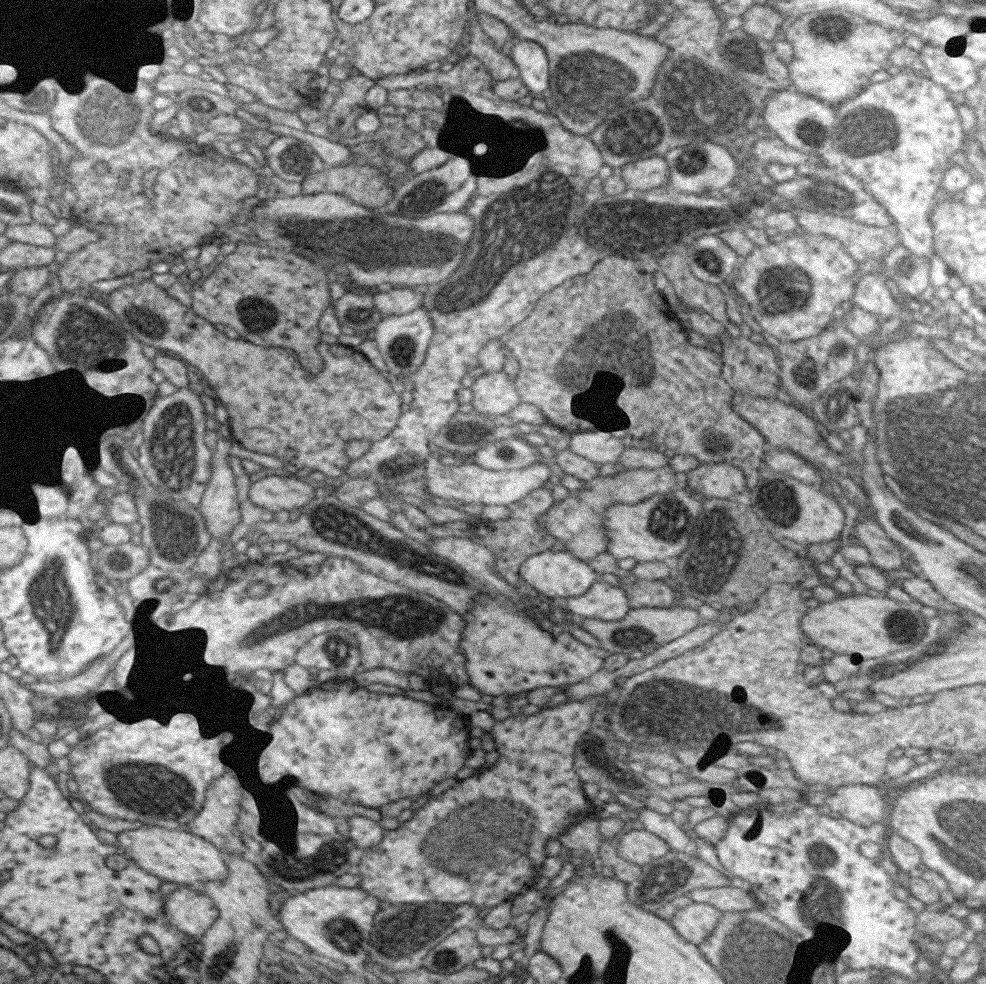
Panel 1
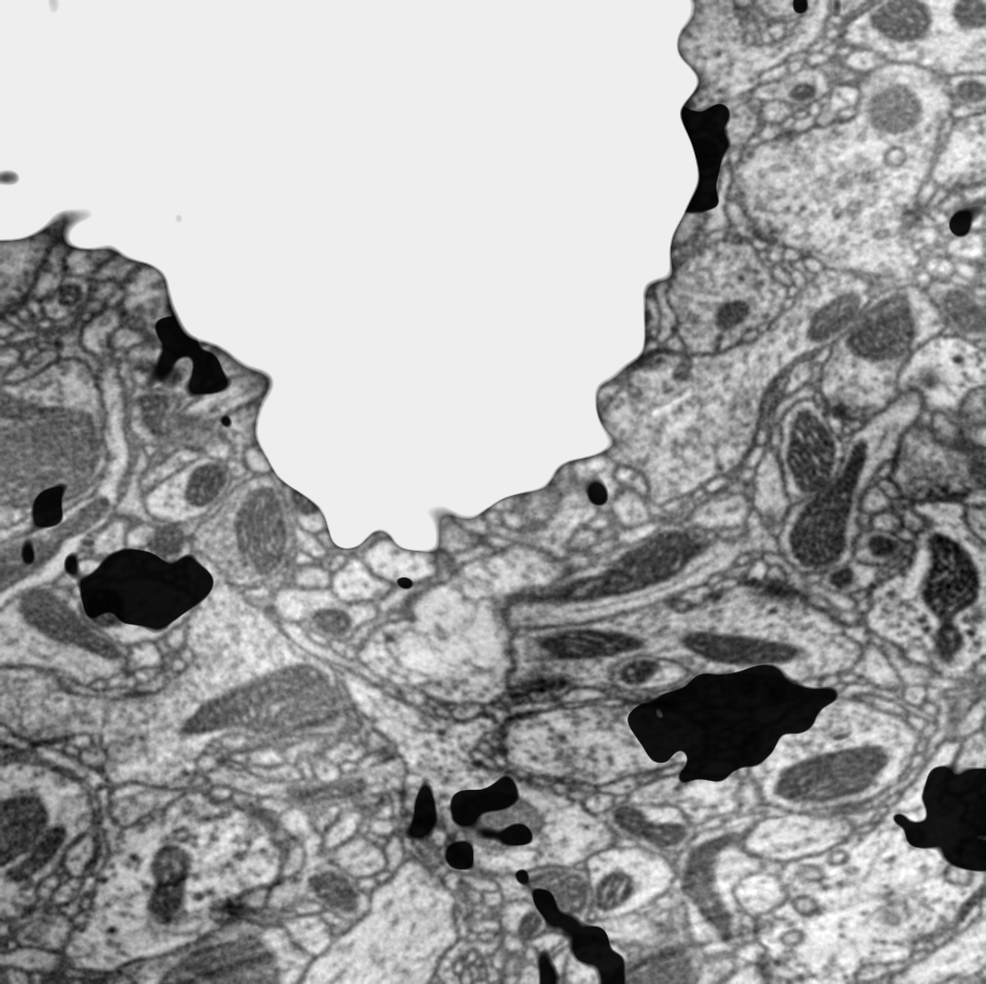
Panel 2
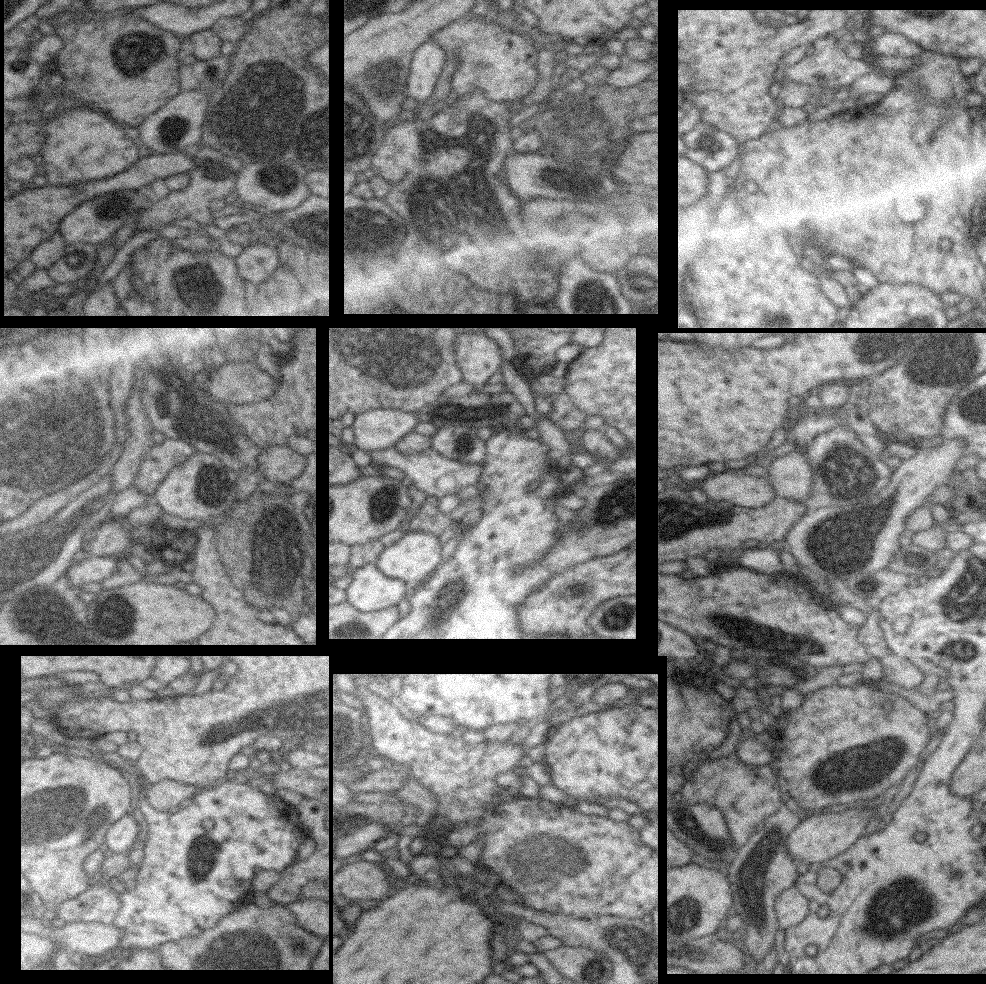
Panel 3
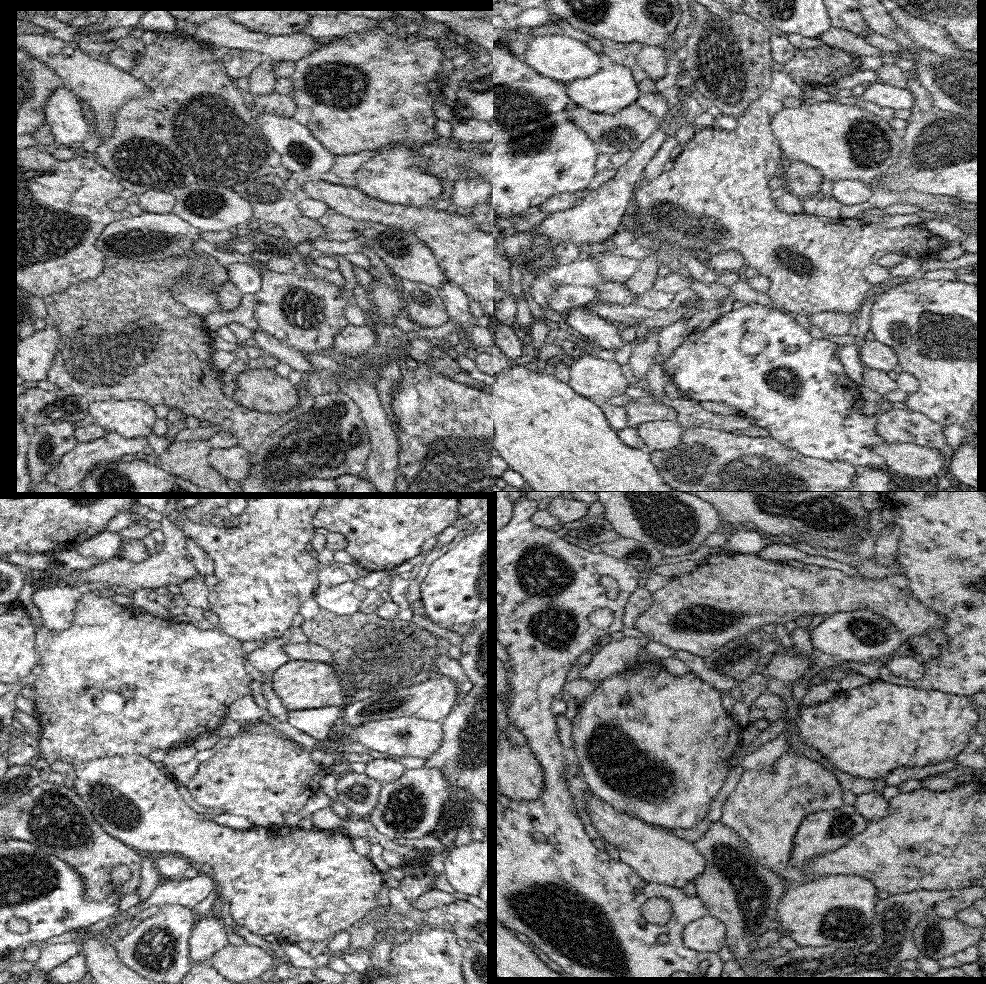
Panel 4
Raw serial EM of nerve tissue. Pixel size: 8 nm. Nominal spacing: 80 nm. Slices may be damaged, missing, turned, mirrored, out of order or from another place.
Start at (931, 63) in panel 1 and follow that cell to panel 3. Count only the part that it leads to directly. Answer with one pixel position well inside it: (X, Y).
(20, 77)

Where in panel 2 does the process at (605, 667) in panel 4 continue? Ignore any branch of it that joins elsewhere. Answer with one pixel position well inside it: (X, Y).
(873, 666)

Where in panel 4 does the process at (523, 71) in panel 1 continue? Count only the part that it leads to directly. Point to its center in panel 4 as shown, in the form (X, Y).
(64, 115)

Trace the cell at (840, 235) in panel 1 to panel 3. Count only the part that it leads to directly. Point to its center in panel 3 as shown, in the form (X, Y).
(214, 176)

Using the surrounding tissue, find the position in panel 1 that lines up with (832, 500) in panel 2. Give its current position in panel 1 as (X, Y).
(156, 503)

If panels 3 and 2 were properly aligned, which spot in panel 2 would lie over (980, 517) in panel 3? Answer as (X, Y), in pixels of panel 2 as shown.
(939, 494)

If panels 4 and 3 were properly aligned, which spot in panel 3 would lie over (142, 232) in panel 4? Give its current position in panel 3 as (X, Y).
(362, 217)

